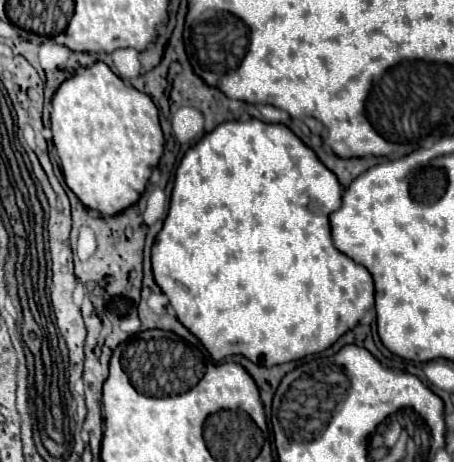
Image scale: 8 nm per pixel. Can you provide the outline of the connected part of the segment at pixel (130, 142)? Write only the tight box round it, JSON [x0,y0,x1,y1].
[50,61,164,215]

